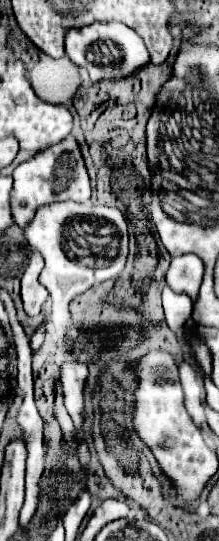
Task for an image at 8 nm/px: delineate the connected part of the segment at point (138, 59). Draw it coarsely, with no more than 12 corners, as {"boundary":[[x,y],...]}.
{"boundary":[[95,22],[67,32],[65,52],[93,82],[151,64],[133,28]]}

